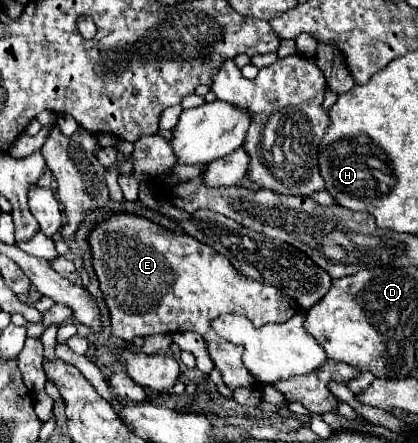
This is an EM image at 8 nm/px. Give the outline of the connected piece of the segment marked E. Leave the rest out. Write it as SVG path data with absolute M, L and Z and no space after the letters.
M115 214L103 224L97 224L95 230L89 234L89 244L93 250L93 268L99 278L105 302L111 312L111 328L113 334L131 342L135 336L149 336L149 334L175 334L175 332L197 332L205 344L209 358L213 360L215 368L221 372L223 382L235 390L235 388L253 388L255 378L247 368L243 366L243 346L237 346L225 338L221 338L213 328L211 322L217 316L223 314L243 314L247 316L253 326L263 326L269 322L285 322L293 318L299 310L297 302L293 298L287 298L283 292L275 290L275 286L267 286L263 282L253 282L249 278L239 276L239 272L223 258L223 254L215 252L213 248L207 248L203 242L187 236L169 232L145 218L139 218L135 214Z

